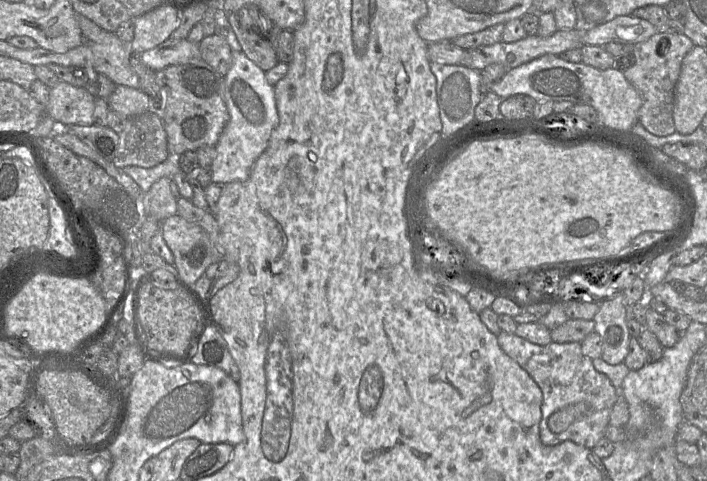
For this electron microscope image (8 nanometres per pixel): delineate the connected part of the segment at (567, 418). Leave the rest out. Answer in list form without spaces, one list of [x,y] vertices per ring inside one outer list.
[[[502,331],[498,344],[505,354],[516,361],[536,382],[542,391],[542,418],[539,426],[540,440],[546,446],[572,441],[592,449],[604,438],[610,414],[618,397],[610,379],[598,372],[593,360],[585,356],[581,343],[555,343],[541,346]]]

